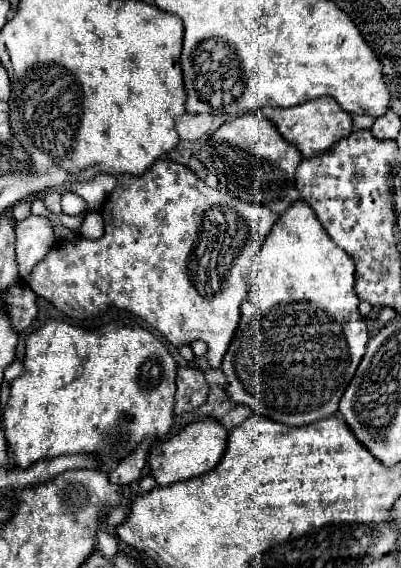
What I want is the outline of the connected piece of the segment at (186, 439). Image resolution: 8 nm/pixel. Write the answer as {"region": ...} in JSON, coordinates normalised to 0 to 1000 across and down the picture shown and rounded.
{"region":[[[501,738],[461,748],[441,766],[416,776],[397,776],[372,794],[372,822],[392,854],[421,854],[461,847],[526,829],[556,805],[566,783],[566,755],[531,738]]]}

